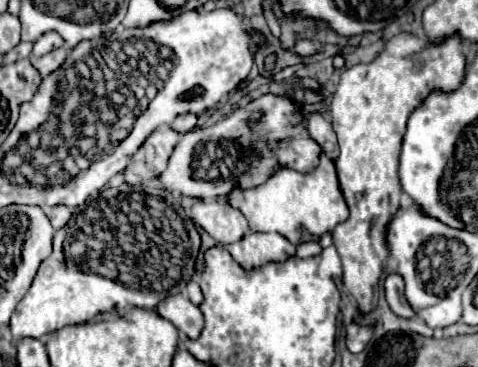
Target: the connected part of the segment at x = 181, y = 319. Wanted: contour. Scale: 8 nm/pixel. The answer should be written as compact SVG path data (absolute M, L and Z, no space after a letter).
M182 293L170 295L168 299L158 303L158 313L176 325L178 331L182 331L186 337L196 339L204 327L204 315L200 307L196 307L188 297Z

